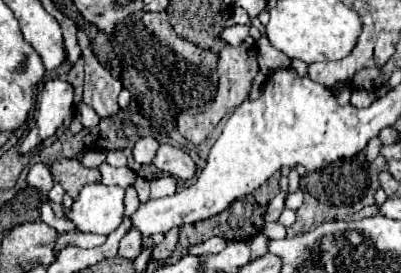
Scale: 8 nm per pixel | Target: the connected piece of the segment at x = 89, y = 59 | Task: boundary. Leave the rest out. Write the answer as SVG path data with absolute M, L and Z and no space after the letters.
M77 31L77 41L85 61L85 93L83 101L91 105L99 117L109 117L119 111L117 95L121 93L121 81L115 79L93 55L91 43L83 31Z

